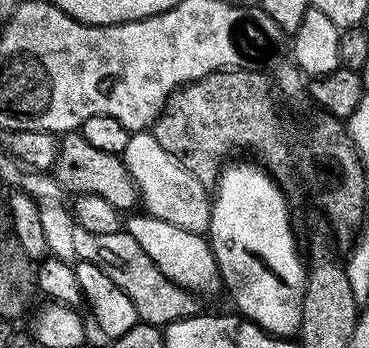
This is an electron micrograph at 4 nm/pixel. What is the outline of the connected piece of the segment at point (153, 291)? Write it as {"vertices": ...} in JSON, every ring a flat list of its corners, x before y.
{"vertices":[[124,229,105,235,77,234,76,259,90,261,90,265,98,265,102,273,107,273,130,296,130,301,134,301,134,309,138,309,138,317,142,323,163,329,179,319,201,314,201,300,193,292,166,277,146,255,145,250,134,241,134,237]]}

